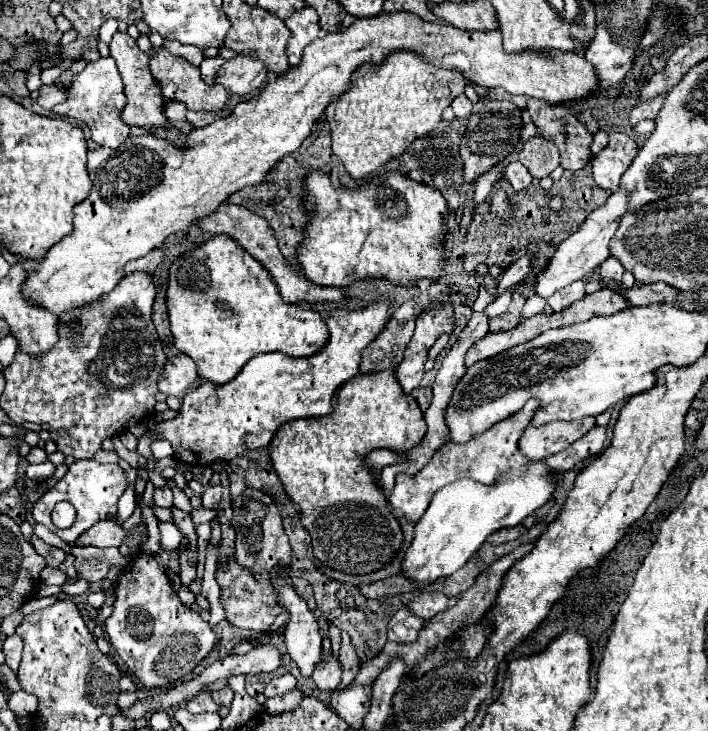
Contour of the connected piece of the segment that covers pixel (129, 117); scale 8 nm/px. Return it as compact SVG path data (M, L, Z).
M116 32L110 40L110 56L118 64L118 72L124 82L124 92L128 98L128 104L122 110L122 118L128 126L142 126L150 130L152 126L166 126L166 118L162 114L162 94L158 92L158 82L154 80L150 68L148 68L148 54L142 52L134 38L130 38L126 32Z

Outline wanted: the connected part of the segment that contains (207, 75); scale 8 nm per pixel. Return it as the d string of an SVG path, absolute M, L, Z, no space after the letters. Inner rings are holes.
M216 56L216 58L204 58L204 62L200 64L200 72L202 72L202 80L206 84L214 84L218 68L224 64L224 58Z

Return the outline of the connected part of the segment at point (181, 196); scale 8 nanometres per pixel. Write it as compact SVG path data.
M382 12L372 18L360 18L342 32L322 34L320 38L316 38L304 48L302 64L298 68L290 68L282 76L276 76L256 96L236 104L228 118L216 120L206 128L192 130L184 146L176 146L174 142L156 138L152 134L134 138L130 136L124 144L120 144L116 152L90 174L92 192L86 200L74 206L72 234L52 246L44 260L38 262L36 268L28 274L22 286L24 298L60 316L70 308L84 306L88 302L94 302L98 296L110 292L124 278L126 262L146 256L150 250L158 248L170 234L184 230L196 218L214 212L232 192L244 186L256 186L262 178L266 178L266 174L286 154L300 148L328 102L346 92L352 70L356 70L362 62L382 62L392 50L414 50L434 66L462 72L462 76L472 84L480 84L484 88L502 86L506 92L544 98L552 104L578 102L598 88L594 66L586 62L584 54L558 52L558 56L538 56L538 52L522 52L522 56L510 56L502 48L502 36L498 30L466 32L450 24L430 24L428 20L418 20L412 12Z

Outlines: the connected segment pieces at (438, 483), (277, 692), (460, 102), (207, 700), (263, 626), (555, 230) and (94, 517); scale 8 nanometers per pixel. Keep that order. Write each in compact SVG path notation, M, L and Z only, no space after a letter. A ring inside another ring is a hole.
M538 400L526 402L524 408L520 408L518 412L508 416L506 420L494 424L482 436L474 436L466 444L446 444L440 452L436 452L436 456L426 464L426 468L422 468L414 476L398 474L396 486L388 496L388 502L392 504L392 508L398 510L408 522L416 524L422 518L422 514L426 512L434 492L438 488L442 488L442 484L452 482L452 480L460 480L460 478L472 478L472 480L478 480L482 484L494 484L498 476L512 472L512 470L518 470L518 468L526 468L528 460L518 452L518 438L522 436L522 432L530 424L532 414L538 408L538 404L540 404ZM448 474L450 474L450 478L448 478Z
M288 672L288 674L284 674L284 676L274 678L274 680L266 686L264 694L266 694L266 698L270 698L270 696L282 696L282 694L288 694L290 690L294 690L294 688L296 688L296 676L292 676L292 674Z
M464 94L456 96L450 106L452 106L452 110L454 110L454 114L456 114L458 118L466 118L466 116L470 116L470 112L472 112L472 102L470 102Z
M200 692L198 696L194 696L192 700L188 700L184 704L184 708L190 714L202 714L202 712L218 712L218 704L210 698L210 692Z
M234 552L228 556L226 562L218 560L216 582L220 586L220 600L224 604L226 620L236 628L264 632L274 624L276 616L282 612L282 608L276 602L272 584L268 580L254 580L254 576L250 576L250 572L246 572L246 568L238 568L238 562L234 560Z
M586 164L586 168L582 168L578 172L564 172L562 178L556 180L550 190L544 190L538 184L530 184L526 190L520 190L520 192L512 190L510 186L506 186L506 190L508 190L510 200L516 206L516 210L508 222L494 220L494 216L488 210L488 200L484 204L480 204L474 212L474 218L472 218L466 238L464 238L463 265L469 274L473 274L473 267L480 263L506 268L514 260L514 254L516 256L528 254L534 258L534 266L524 282L534 280L536 274L554 256L554 252L562 244L562 240L566 240L566 236L574 234L582 226L586 216L590 212L594 212L598 206L602 206L606 202L606 198L612 194L612 192L606 192L604 188L598 188L598 184L594 184L590 164ZM552 198L562 198L560 210L550 208Z
M76 460L76 462L68 468L66 476L64 476L62 480L58 480L58 482L54 484L54 488L50 488L48 492L44 492L44 494L38 498L38 502L34 504L34 514L32 514L32 516L34 516L36 522L40 522L40 524L44 524L46 528L50 528L50 530L52 530L54 534L58 534L62 540L66 540L67 543L73 543L81 533L90 528L92 524L104 520L104 518L110 516L110 514L116 514L116 510L118 510L118 508L116 508L116 502L118 502L118 498L122 496L122 492L126 490L126 486L128 486L126 474L124 474L124 470L122 470L118 464L100 464L100 462L96 462L96 460ZM60 500L70 502L76 509L76 519L74 520L74 524L68 529L56 528L56 526L52 524L52 520L50 520L50 510L52 510L54 504L60 502Z

